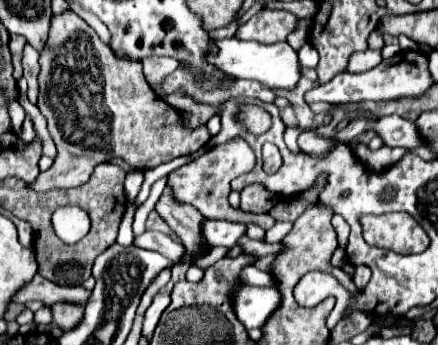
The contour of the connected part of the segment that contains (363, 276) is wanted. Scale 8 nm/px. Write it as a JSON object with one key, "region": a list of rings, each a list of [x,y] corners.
{"region":[[[367,266],[355,267],[355,276],[353,276],[353,282],[359,290],[362,290],[368,284],[371,278],[372,272]]]}

